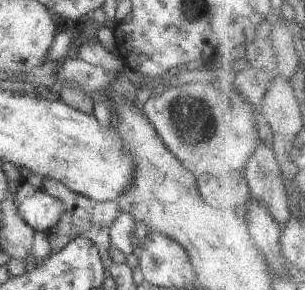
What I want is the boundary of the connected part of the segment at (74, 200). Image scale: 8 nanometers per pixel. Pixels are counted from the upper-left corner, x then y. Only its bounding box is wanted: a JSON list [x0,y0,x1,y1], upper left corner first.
[33,178,120,269]

